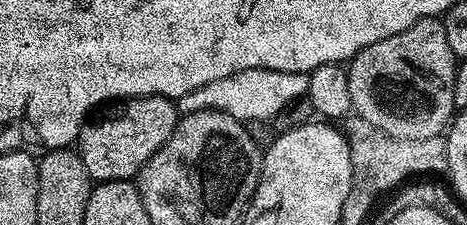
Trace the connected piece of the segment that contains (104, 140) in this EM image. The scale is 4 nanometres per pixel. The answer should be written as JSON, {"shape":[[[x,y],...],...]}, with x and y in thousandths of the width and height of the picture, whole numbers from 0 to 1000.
{"shape":[[[353,427],[274,436],[261,471],[263,493],[248,524],[197,538],[169,582],[165,680],[188,791],[206,813],[287,796],[300,747],[364,622],[388,520],[377,440]]]}

